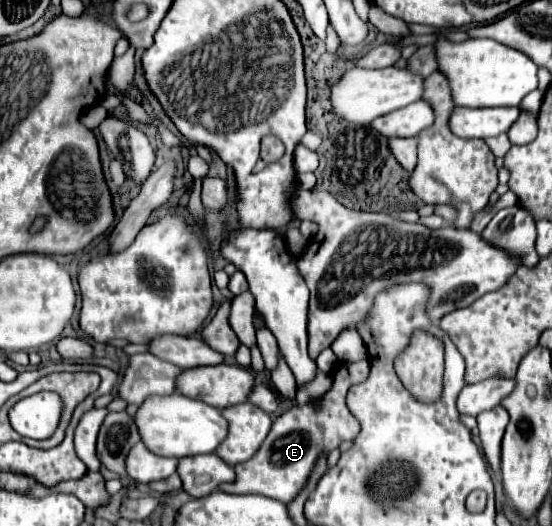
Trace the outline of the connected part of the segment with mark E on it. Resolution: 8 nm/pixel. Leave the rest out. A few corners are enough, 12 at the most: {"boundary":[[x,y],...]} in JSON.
{"boundary":[[367,360],[337,366],[321,408],[275,418],[227,494],[289,504],[319,454],[353,440],[345,396]]}

